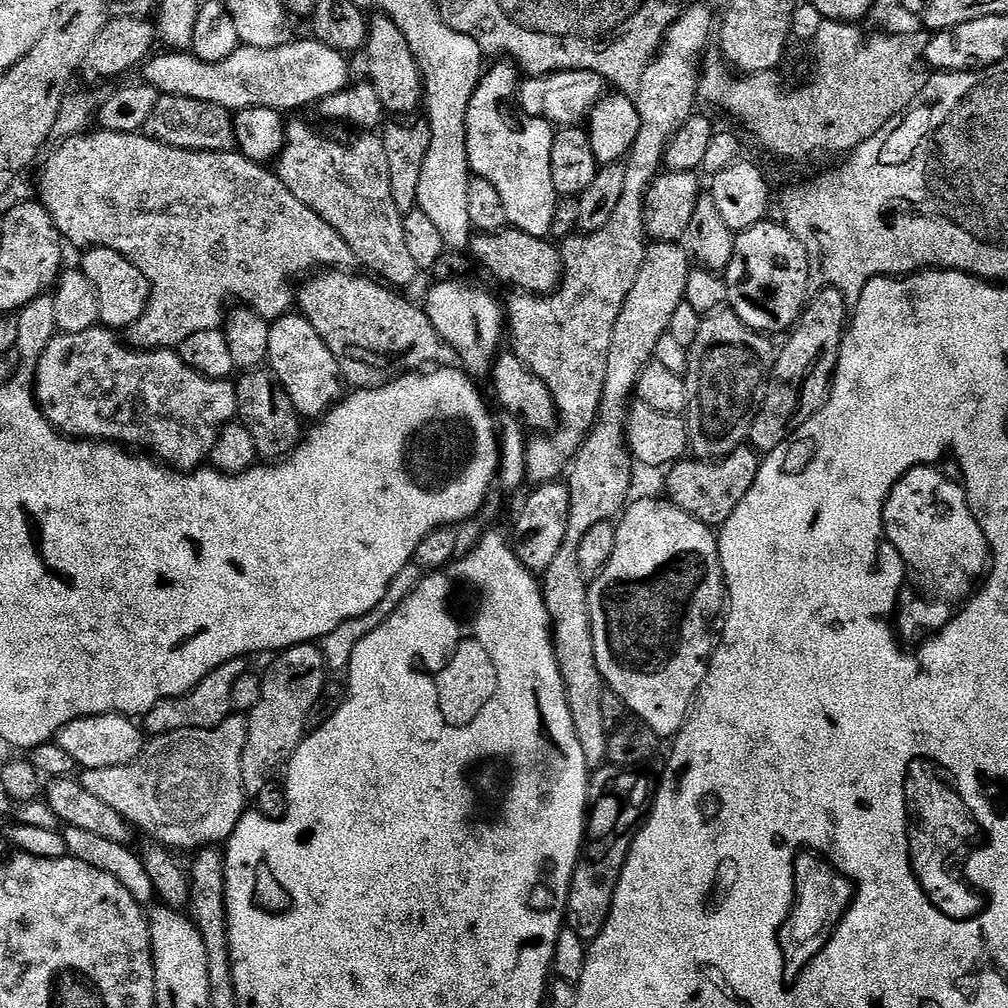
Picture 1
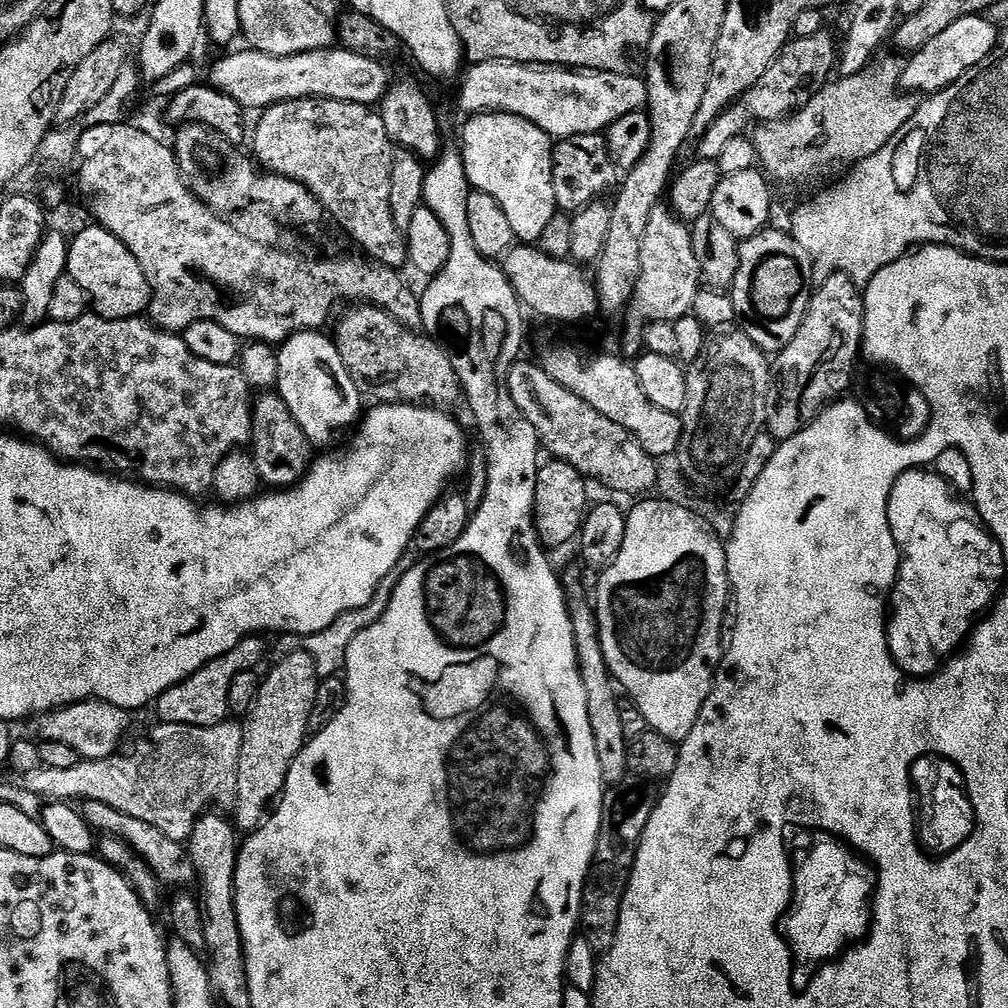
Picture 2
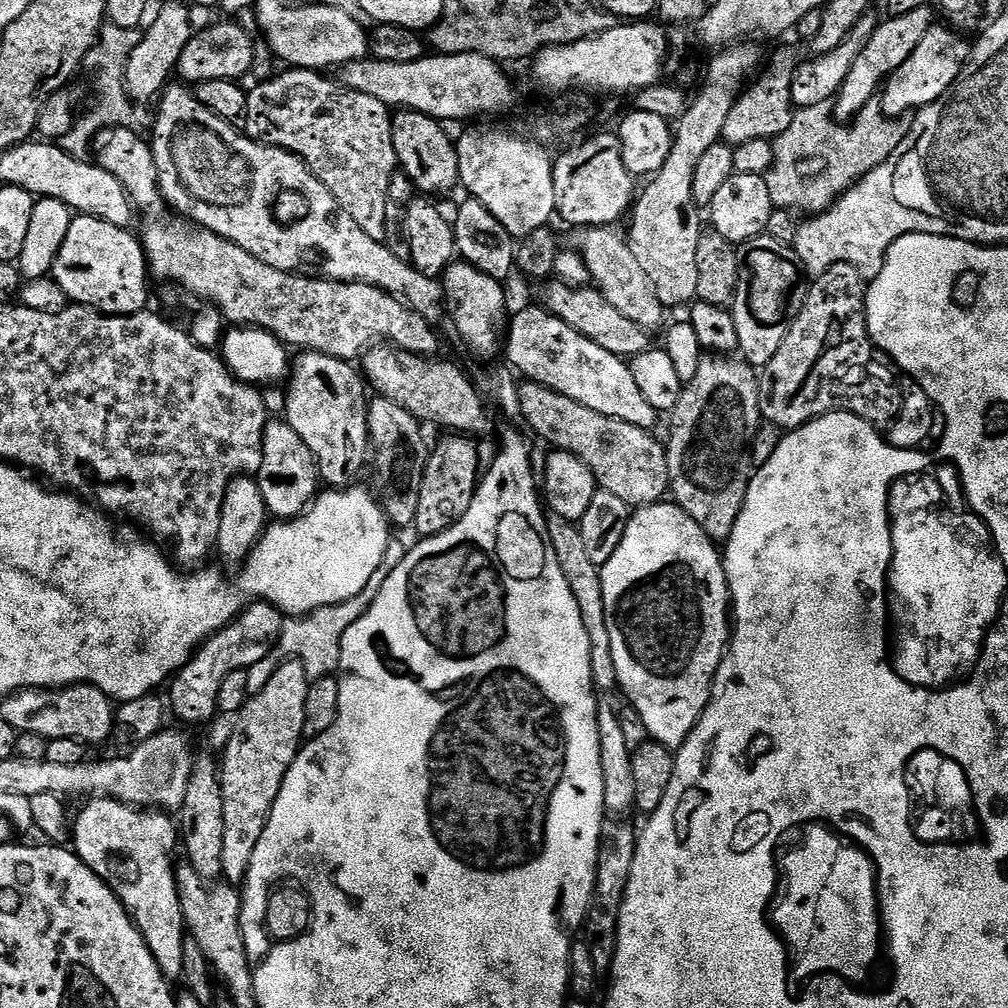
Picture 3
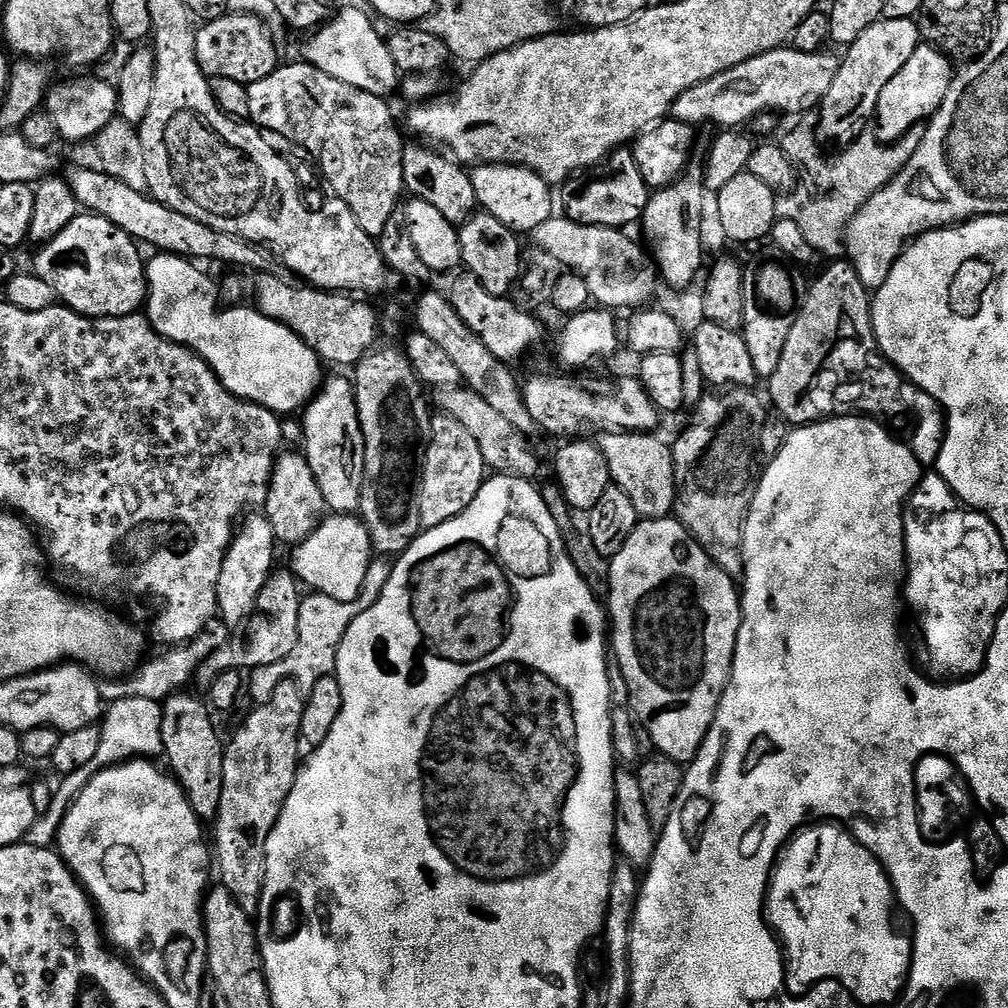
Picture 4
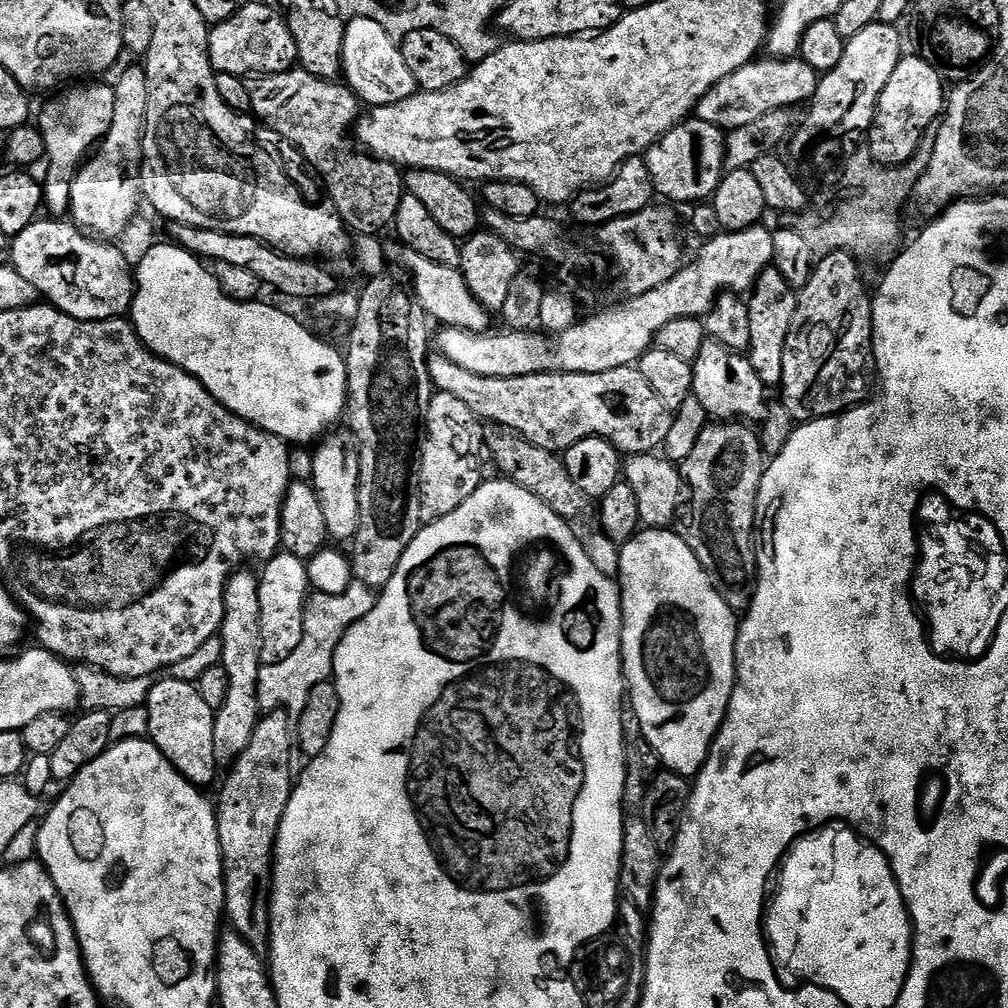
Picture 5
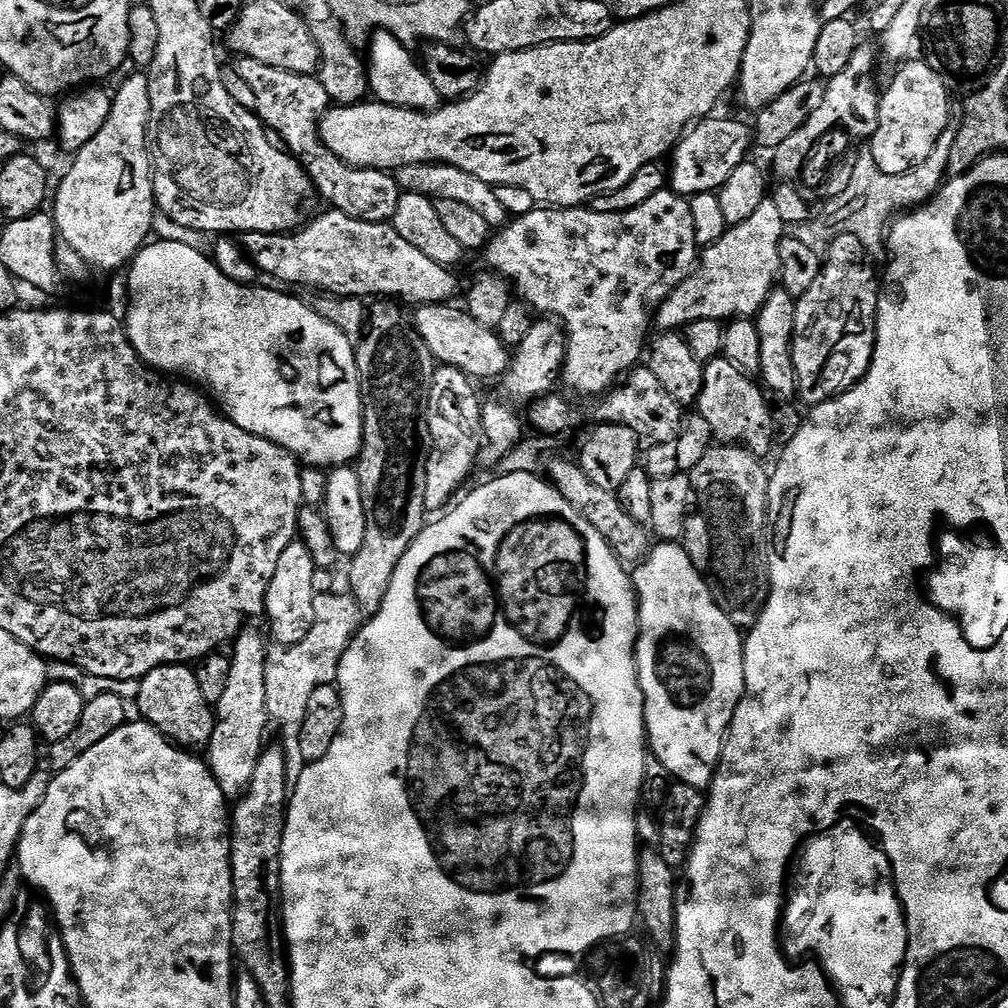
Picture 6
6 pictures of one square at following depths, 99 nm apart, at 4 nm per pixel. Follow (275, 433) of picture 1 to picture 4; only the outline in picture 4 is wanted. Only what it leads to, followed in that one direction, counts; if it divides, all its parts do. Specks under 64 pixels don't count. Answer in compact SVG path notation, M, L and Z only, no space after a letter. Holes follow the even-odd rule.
M284 450L277 455L276 463L272 465L268 497L262 505L262 512L267 516L277 541L289 546L307 540L320 521L325 519L324 495L322 490L318 490L318 478L314 478L314 470L310 470L310 462L304 457L303 451Z

